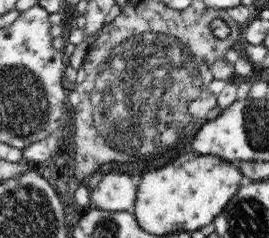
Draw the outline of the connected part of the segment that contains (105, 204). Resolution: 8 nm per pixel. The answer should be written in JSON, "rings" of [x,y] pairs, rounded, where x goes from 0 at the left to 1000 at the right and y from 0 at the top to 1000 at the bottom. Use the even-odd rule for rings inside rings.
{"rings":[[[390,731],[368,782],[335,798],[338,874],[409,891],[494,891],[517,782],[472,731]]]}

